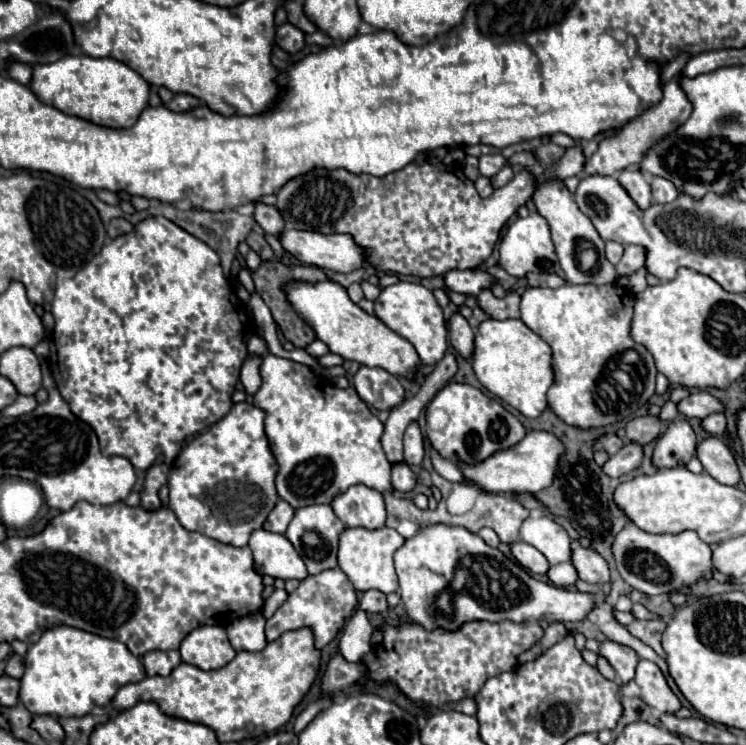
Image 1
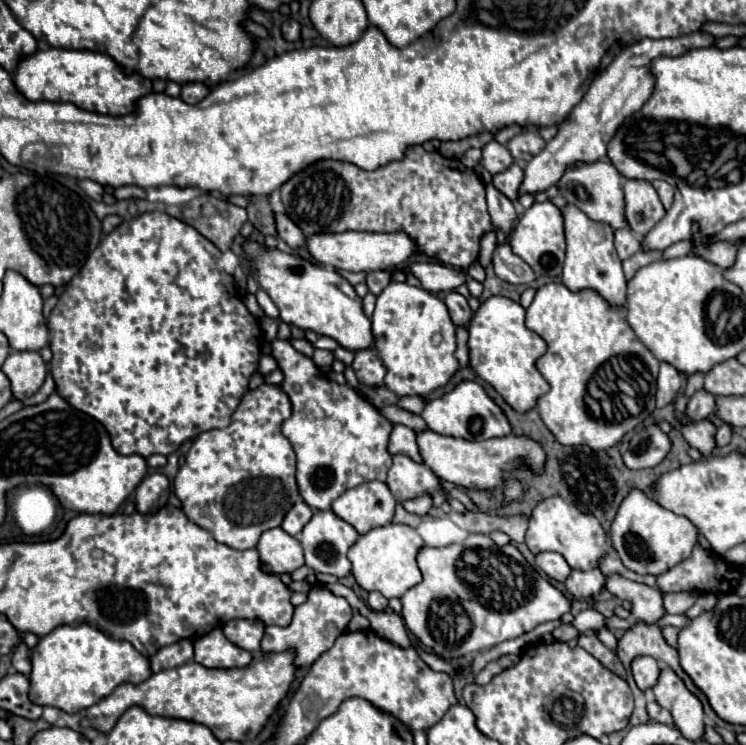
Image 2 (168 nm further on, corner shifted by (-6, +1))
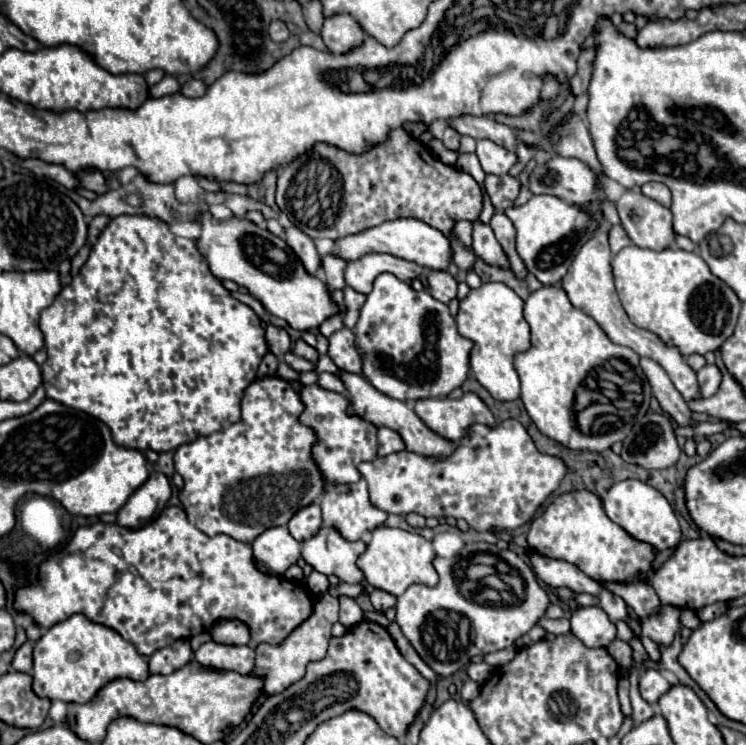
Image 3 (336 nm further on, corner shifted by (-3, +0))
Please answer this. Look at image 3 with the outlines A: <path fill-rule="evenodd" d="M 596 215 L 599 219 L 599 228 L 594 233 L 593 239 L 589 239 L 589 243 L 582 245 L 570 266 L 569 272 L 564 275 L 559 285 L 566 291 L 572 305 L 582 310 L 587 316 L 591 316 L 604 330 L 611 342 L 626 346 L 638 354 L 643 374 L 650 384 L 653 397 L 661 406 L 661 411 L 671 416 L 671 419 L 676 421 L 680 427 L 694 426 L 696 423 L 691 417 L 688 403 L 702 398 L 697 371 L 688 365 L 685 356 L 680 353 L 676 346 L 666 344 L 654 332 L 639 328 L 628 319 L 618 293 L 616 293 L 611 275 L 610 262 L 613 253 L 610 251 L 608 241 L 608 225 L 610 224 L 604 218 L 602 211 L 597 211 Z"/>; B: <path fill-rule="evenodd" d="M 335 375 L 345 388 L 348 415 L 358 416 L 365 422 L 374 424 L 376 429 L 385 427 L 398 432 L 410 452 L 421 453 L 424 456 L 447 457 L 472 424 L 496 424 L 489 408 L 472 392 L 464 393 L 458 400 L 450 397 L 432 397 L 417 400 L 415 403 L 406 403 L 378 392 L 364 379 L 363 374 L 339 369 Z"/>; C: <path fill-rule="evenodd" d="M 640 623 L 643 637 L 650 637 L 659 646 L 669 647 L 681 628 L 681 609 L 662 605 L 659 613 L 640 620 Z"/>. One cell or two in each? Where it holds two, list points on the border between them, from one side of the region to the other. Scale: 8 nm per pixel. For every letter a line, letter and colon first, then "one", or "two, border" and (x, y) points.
A: two, border (640, 357), (649, 357), (657, 363), (687, 403)
B: two, border (413, 403), (413, 411), (432, 431), (455, 444)
C: one

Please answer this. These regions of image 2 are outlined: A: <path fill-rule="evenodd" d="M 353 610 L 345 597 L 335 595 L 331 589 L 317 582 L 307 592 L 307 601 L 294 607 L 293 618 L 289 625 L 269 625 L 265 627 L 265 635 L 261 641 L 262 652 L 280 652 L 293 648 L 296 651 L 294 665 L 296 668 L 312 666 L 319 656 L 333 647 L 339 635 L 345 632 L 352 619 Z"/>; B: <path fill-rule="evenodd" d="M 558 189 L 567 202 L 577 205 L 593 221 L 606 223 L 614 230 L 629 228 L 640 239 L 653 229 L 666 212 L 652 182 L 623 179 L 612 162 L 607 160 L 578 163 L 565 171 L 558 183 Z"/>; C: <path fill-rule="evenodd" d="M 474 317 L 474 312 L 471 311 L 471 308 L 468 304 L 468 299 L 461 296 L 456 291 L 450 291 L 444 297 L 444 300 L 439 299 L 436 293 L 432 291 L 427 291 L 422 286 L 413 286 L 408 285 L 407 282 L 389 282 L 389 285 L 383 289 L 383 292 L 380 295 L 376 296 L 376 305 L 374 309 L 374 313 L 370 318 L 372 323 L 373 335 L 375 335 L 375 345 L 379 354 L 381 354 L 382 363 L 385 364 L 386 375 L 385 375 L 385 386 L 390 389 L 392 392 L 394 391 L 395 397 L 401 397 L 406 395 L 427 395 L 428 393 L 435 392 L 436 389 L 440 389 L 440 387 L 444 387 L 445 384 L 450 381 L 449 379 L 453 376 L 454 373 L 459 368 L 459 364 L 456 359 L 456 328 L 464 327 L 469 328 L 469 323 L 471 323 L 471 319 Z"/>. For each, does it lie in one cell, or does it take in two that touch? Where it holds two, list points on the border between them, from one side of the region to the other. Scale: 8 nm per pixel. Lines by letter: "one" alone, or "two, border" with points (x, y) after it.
A: one
B: two, border (623, 179), (621, 188), (624, 196), (624, 214), (629, 227)
C: two, border (444, 300), (448, 315), (456, 327)

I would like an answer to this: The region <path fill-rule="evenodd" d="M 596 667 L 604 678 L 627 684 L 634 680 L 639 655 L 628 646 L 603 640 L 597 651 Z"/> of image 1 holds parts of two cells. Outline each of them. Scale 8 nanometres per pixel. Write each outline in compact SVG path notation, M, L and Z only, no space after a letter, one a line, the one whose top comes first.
M605 639L600 643L597 653L600 656L604 656L611 664L611 667L615 669L615 673L618 675L618 682L627 684L634 680L636 665L640 659L635 650Z
M597 653L597 656L596 667L599 673L601 673L604 678L607 678L607 680L617 681L618 675L615 673L615 669L611 667L608 660L604 658L604 656L600 656L599 653Z

